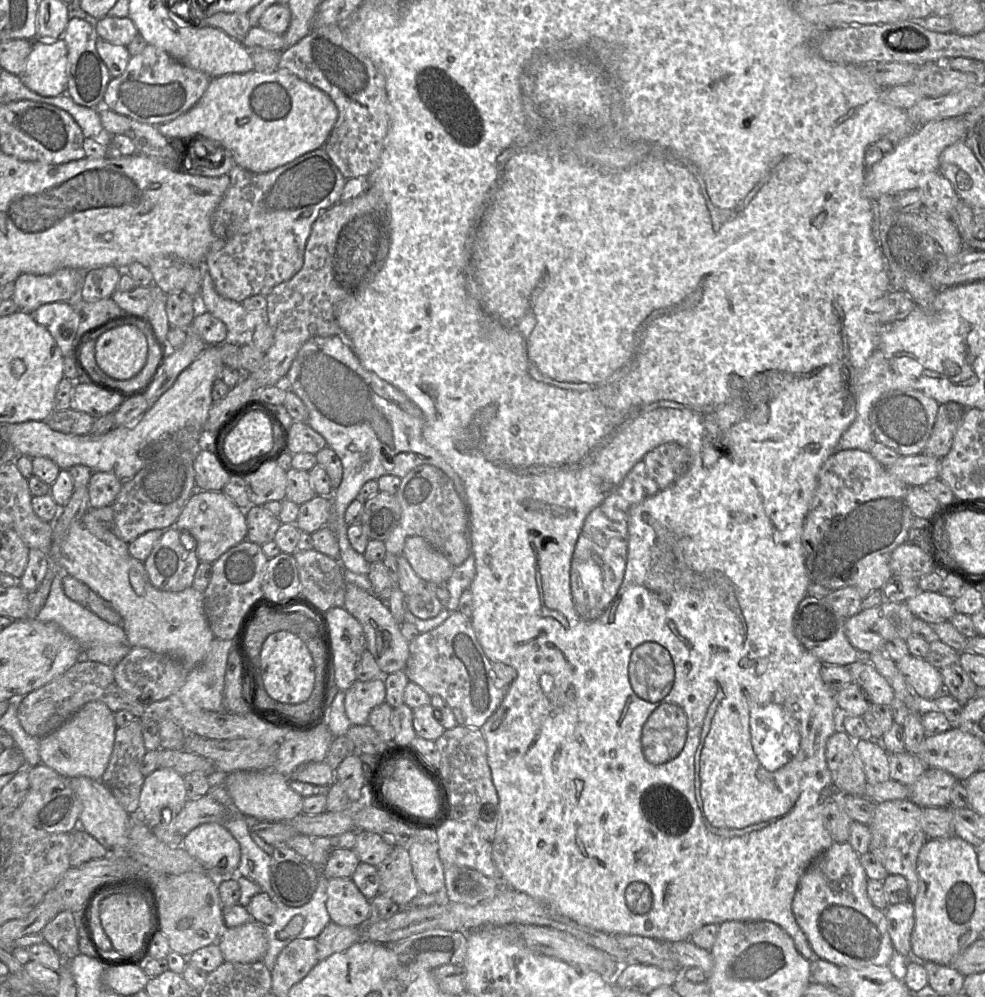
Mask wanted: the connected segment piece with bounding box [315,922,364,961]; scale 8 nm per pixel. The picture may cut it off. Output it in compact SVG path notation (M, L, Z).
M330 922L315 939L318 960L323 961L364 938L360 927L340 926Z

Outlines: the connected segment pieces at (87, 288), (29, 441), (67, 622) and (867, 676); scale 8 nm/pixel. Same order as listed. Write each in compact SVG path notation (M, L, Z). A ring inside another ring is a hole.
M104 266L84 273L81 297L85 302L96 302L110 298L117 290L122 270L115 266Z
M208 345L207 348L185 369L149 409L131 425L115 426L100 436L64 434L52 430L45 421L28 421L8 424L6 431L10 442L18 455L29 458L45 457L52 460L62 470L68 470L75 465L85 465L92 472L111 472L120 480L131 479L145 467L165 460L180 452L196 451L204 447L204 430L213 399L212 386L216 379L221 378L223 361L220 355L220 345Z
M59 572L55 576L46 602L39 611L36 619L42 622L53 622L57 624L66 633L76 639L82 648L105 644L128 644L126 634L121 626L116 626L104 621L86 606L79 604L66 596L62 585L65 575L68 574Z
M866 659L846 665L853 678L869 698L870 703L890 705L896 697L888 681Z

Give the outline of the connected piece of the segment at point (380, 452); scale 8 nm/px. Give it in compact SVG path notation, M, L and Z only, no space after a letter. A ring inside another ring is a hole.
M339 335L313 337L305 342L292 362L284 384L307 407L309 413L307 424L326 440L327 446L336 452L342 462L342 482L331 496L332 509L328 527L334 532L339 543L339 561L344 567L346 583L352 583L369 594L374 594L368 578L370 563L365 560L363 554L352 547L347 536L349 525L345 521L345 512L358 496L362 486L369 480L379 479L384 475L404 478L415 467L429 464L441 469L453 481L457 494L468 508L464 484L445 458L424 439L424 415L421 409L399 389L374 372L365 369L354 351L342 341Z

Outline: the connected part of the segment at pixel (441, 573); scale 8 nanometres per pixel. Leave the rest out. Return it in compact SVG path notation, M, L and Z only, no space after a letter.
M420 536L406 539L403 555L414 572L427 583L446 584L455 568L440 551Z

